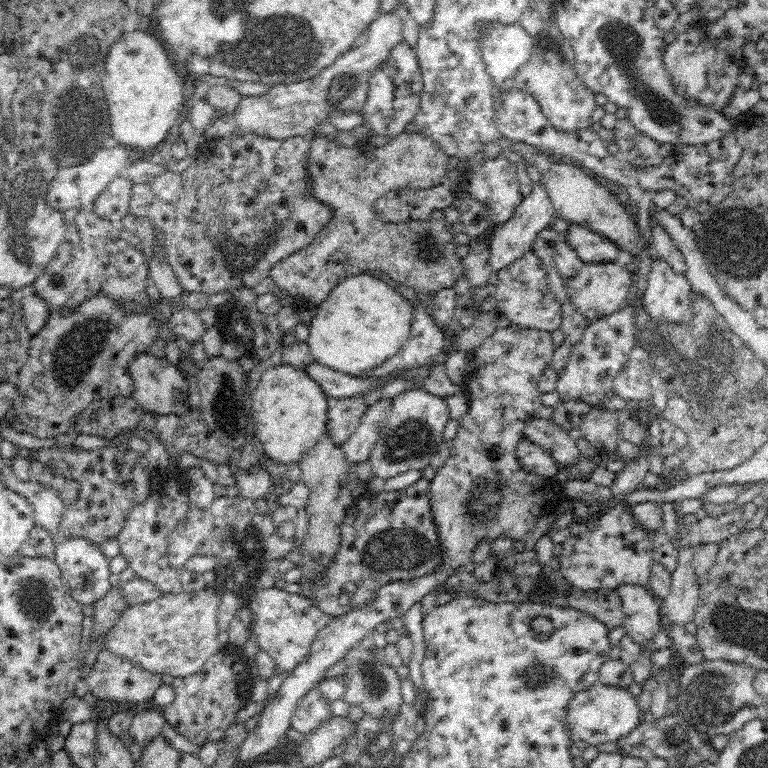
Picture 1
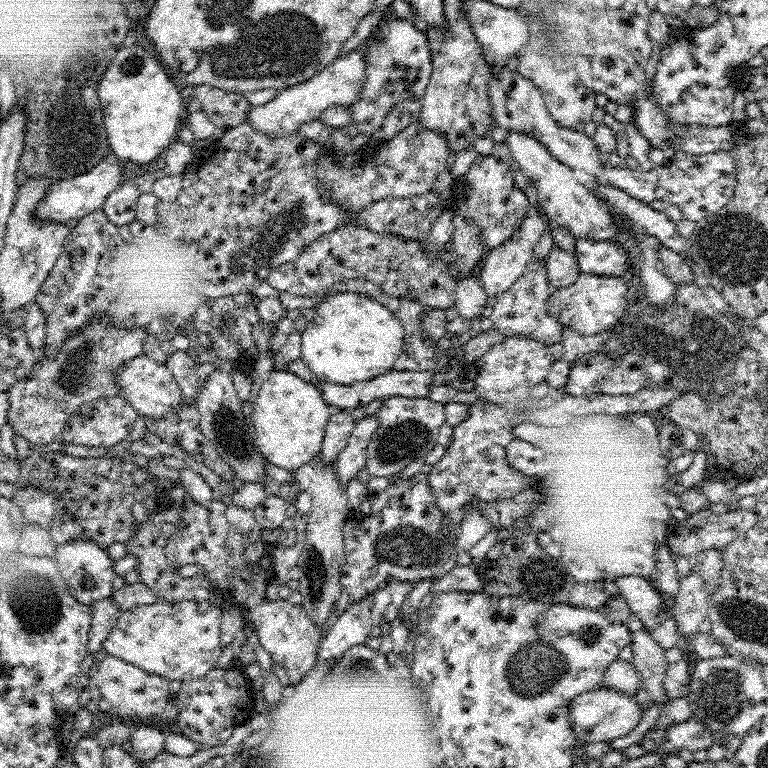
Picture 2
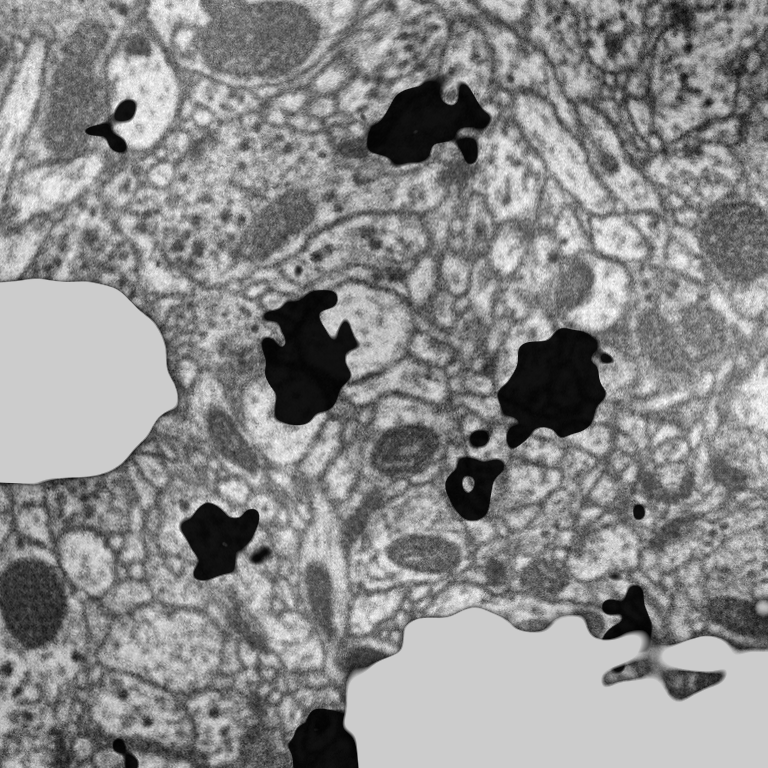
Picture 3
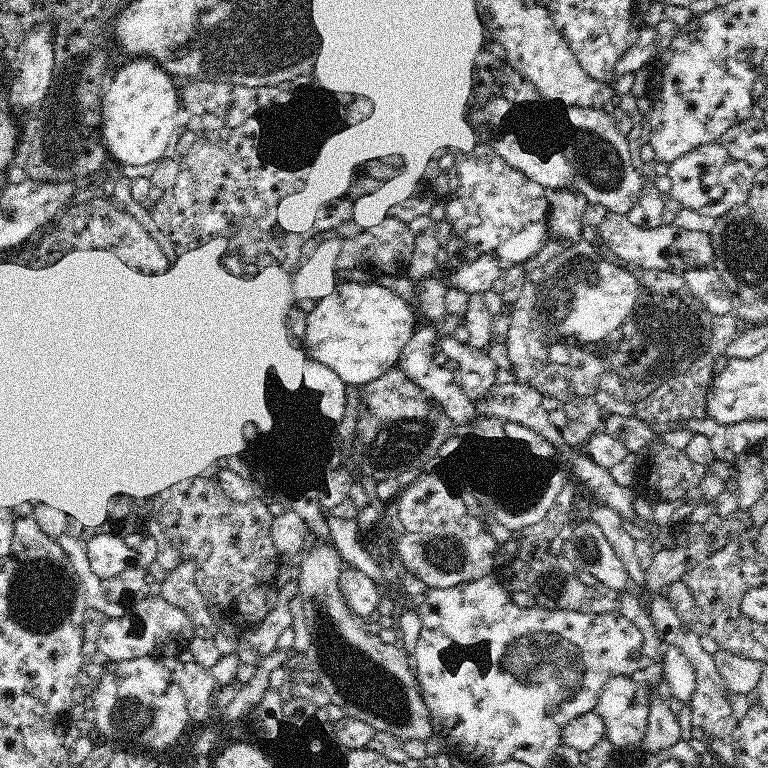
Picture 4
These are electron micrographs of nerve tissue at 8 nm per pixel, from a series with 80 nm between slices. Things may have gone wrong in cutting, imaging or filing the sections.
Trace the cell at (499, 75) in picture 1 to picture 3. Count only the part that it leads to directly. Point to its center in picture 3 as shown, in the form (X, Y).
(503, 0)

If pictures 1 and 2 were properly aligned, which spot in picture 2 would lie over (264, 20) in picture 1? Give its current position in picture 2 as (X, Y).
(263, 26)

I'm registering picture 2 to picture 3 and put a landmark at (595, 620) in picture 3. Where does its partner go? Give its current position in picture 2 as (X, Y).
(598, 628)

